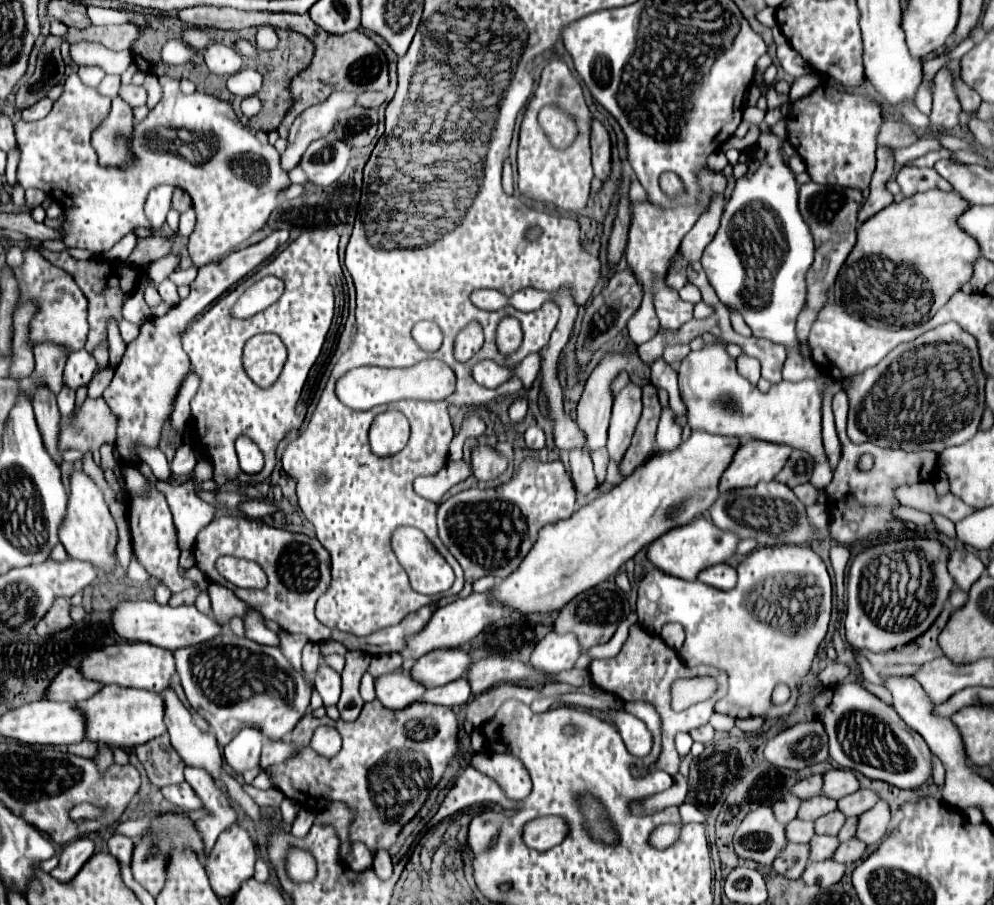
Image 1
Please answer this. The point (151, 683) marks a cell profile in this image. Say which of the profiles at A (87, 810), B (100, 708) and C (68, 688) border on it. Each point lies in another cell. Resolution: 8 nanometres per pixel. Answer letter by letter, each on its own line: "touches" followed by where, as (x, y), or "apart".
A: apart
B: touches (133, 687)
C: touches (85, 677)

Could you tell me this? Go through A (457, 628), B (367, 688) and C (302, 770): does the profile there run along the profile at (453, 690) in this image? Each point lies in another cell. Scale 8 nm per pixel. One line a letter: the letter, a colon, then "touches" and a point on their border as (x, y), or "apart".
A: apart
B: apart
C: touches (436, 704)

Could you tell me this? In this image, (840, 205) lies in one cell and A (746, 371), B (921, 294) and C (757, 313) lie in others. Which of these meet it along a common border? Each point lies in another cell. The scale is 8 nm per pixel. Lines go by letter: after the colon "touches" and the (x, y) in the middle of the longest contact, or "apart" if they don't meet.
A: apart
B: touches (845, 261)
C: touches (813, 244)

